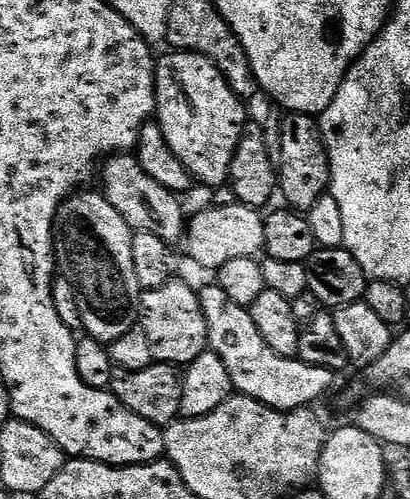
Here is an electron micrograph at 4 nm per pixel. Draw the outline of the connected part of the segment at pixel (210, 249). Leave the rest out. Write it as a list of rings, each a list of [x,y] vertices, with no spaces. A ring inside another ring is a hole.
[[[231,204],[191,214],[187,222],[188,253],[202,268],[209,271],[220,269],[222,263],[230,263],[230,259],[256,257],[264,247],[264,217],[248,205]]]

